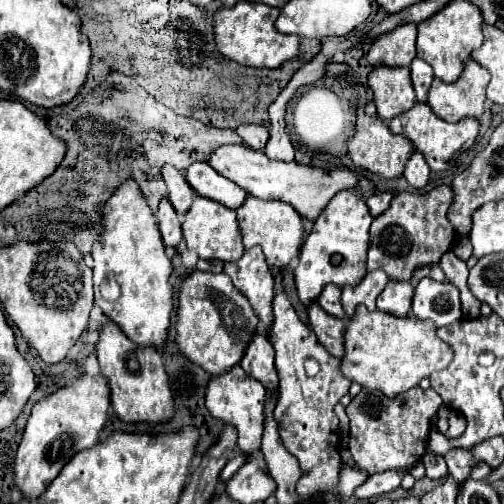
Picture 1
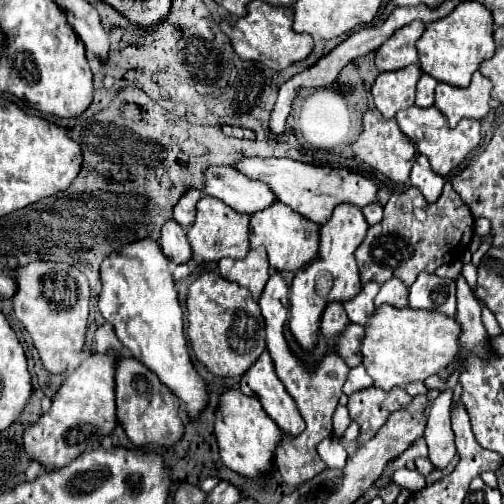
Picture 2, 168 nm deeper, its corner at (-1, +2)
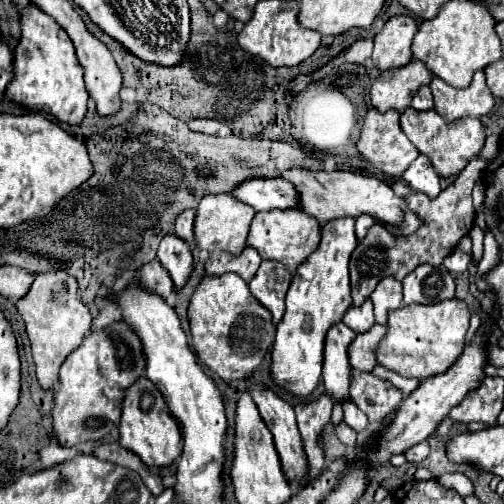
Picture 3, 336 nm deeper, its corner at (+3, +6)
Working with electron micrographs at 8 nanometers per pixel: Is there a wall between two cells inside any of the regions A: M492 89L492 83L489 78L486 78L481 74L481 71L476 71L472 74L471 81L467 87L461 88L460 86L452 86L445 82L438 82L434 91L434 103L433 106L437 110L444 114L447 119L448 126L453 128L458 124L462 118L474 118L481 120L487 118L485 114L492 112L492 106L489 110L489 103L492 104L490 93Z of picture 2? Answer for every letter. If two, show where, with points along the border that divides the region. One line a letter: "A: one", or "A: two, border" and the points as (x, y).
A: one

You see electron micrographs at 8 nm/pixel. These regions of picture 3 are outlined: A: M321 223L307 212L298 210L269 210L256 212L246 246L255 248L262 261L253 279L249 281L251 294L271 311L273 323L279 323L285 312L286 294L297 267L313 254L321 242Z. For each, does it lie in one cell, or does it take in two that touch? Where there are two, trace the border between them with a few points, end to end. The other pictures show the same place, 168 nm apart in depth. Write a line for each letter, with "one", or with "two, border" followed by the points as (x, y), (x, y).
A: two, border (262, 260), (276, 260), (282, 263), (292, 275)

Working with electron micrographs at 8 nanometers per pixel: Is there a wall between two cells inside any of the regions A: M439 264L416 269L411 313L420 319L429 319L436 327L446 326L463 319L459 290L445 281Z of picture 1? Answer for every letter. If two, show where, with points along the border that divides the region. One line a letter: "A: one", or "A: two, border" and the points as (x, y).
A: two, border (444, 281), (438, 281), (427, 276), (422, 277), (414, 284)

